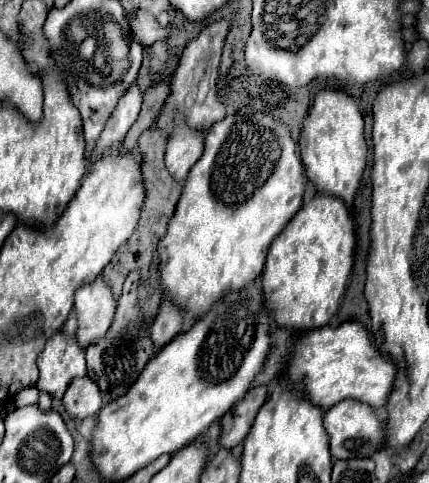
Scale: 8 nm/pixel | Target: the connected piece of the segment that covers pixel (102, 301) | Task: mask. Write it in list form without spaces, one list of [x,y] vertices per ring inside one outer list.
[[[102,276],[78,288],[74,310],[78,314],[76,338],[84,348],[108,332],[116,312],[116,300]]]

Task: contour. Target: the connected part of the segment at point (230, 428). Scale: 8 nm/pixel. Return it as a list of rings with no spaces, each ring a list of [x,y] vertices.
[[[266,386],[250,388],[248,394],[242,398],[242,402],[238,402],[234,408],[230,408],[230,412],[226,412],[222,416],[220,444],[224,448],[234,448],[238,442],[244,440],[244,436],[248,434],[248,430],[256,418],[256,412],[266,402],[266,396],[268,396]]]

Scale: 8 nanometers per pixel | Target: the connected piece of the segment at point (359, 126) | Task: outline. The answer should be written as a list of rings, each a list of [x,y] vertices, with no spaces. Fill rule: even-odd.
[[[318,90],[314,104],[310,106],[308,116],[304,118],[298,146],[306,176],[316,186],[316,190],[330,196],[338,196],[352,206],[368,152],[364,142],[364,120],[356,100],[344,90]]]

